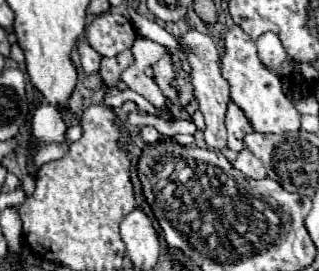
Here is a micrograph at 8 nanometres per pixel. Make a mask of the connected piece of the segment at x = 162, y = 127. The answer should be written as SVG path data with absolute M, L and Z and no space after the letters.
M134 114L134 124L153 126L160 134L166 136L174 136L182 133L194 135L197 131L197 128L192 121L175 120L174 122L166 122L150 114Z

